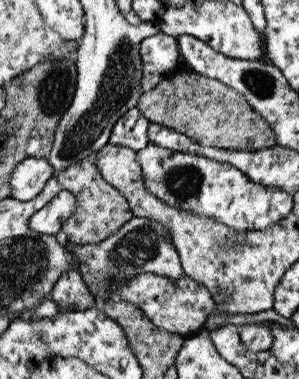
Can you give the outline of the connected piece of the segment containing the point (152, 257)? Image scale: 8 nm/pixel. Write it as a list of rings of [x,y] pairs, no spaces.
[[[132,218],[126,226],[122,226],[118,232],[114,232],[110,238],[106,238],[98,244],[72,244],[62,230],[56,234],[56,240],[70,254],[74,254],[74,258],[80,262],[82,280],[94,298],[94,304],[86,306],[86,308],[96,308],[96,298],[106,300],[106,302],[110,298],[116,298],[116,294],[122,286],[126,286],[130,280],[134,280],[136,276],[142,276],[146,272],[164,276],[164,278],[172,278],[172,280],[186,278],[186,272],[182,270],[180,254],[178,254],[176,246],[172,244],[168,228],[150,218]]]

